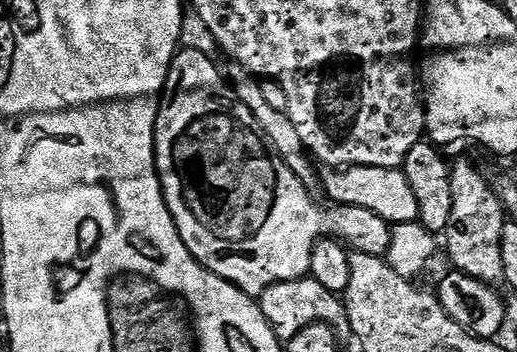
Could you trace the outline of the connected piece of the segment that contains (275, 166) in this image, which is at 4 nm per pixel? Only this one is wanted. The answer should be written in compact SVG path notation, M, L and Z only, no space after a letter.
M178 50L173 63L169 67L169 76L165 82L165 88L161 91L161 98L157 105L157 124L153 130L153 153L157 161L157 176L161 178L161 191L165 194L165 204L171 213L171 217L177 226L179 237L183 245L191 253L191 257L200 267L205 267L211 273L215 273L219 278L226 279L231 285L235 285L244 295L259 297L265 290L276 283L290 283L296 279L304 279L309 275L311 265L311 253L319 240L332 237L345 244L346 248L365 253L367 255L388 256L391 245L391 227L385 222L383 217L371 213L369 209L359 209L358 207L341 207L333 209L337 211L323 211L313 204L314 196L287 169L287 165L273 152L273 148L265 142L264 135L256 128L255 117L247 108L243 107L237 96L233 94L226 76L221 75L221 71L204 55L201 51Z

